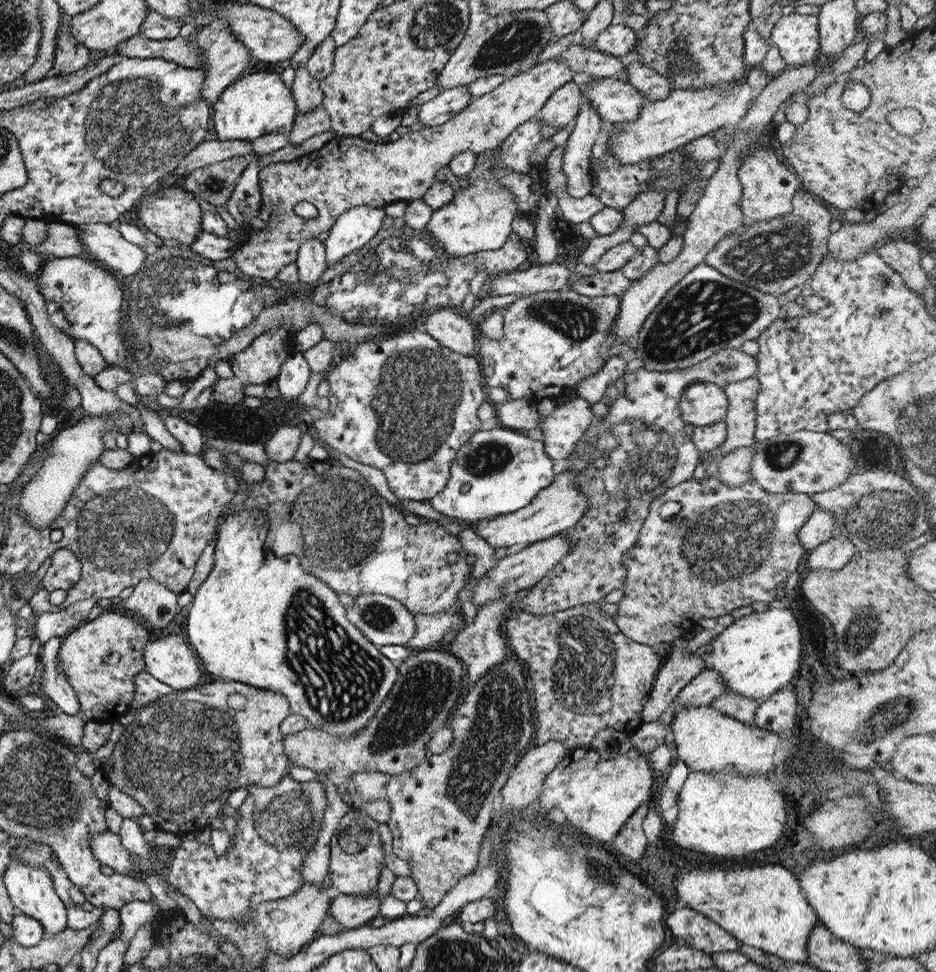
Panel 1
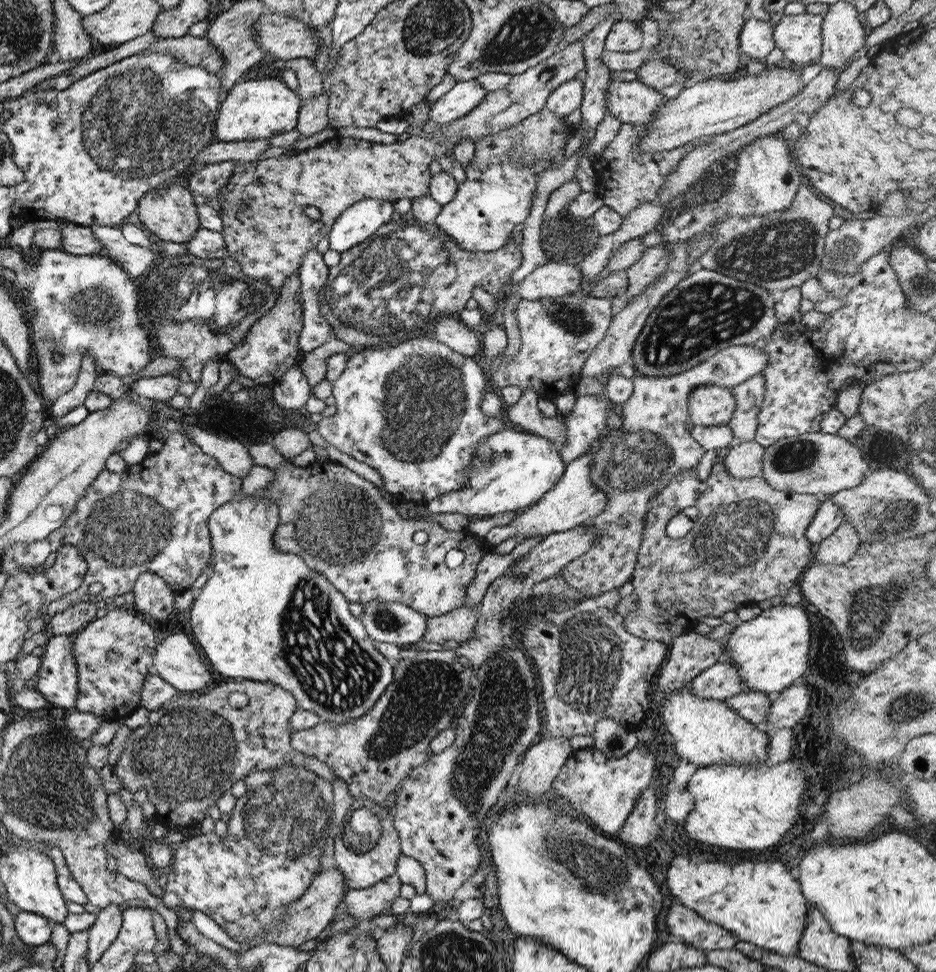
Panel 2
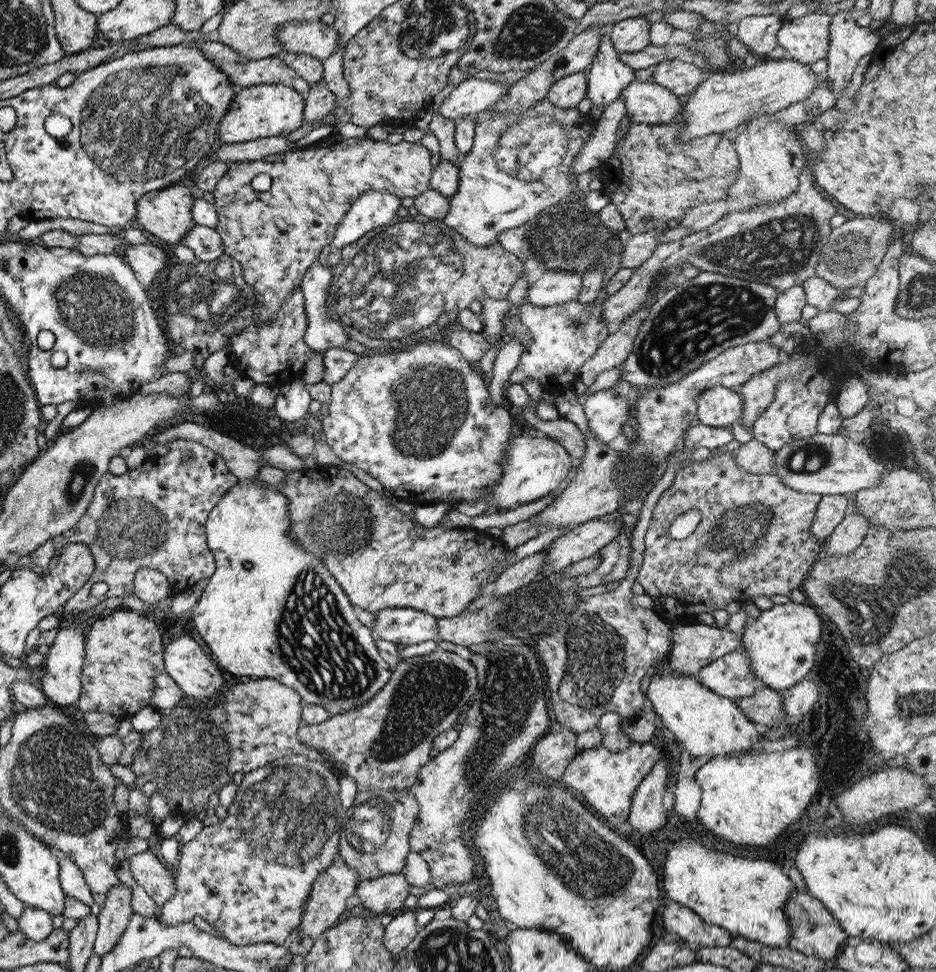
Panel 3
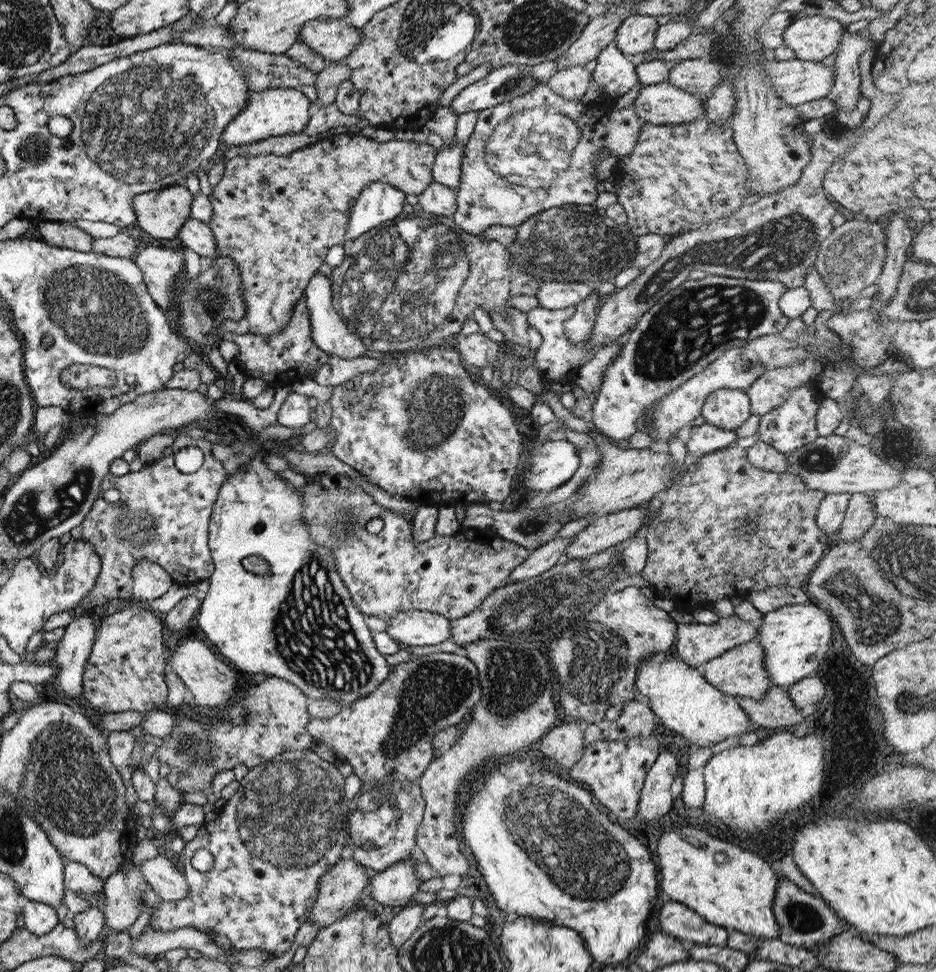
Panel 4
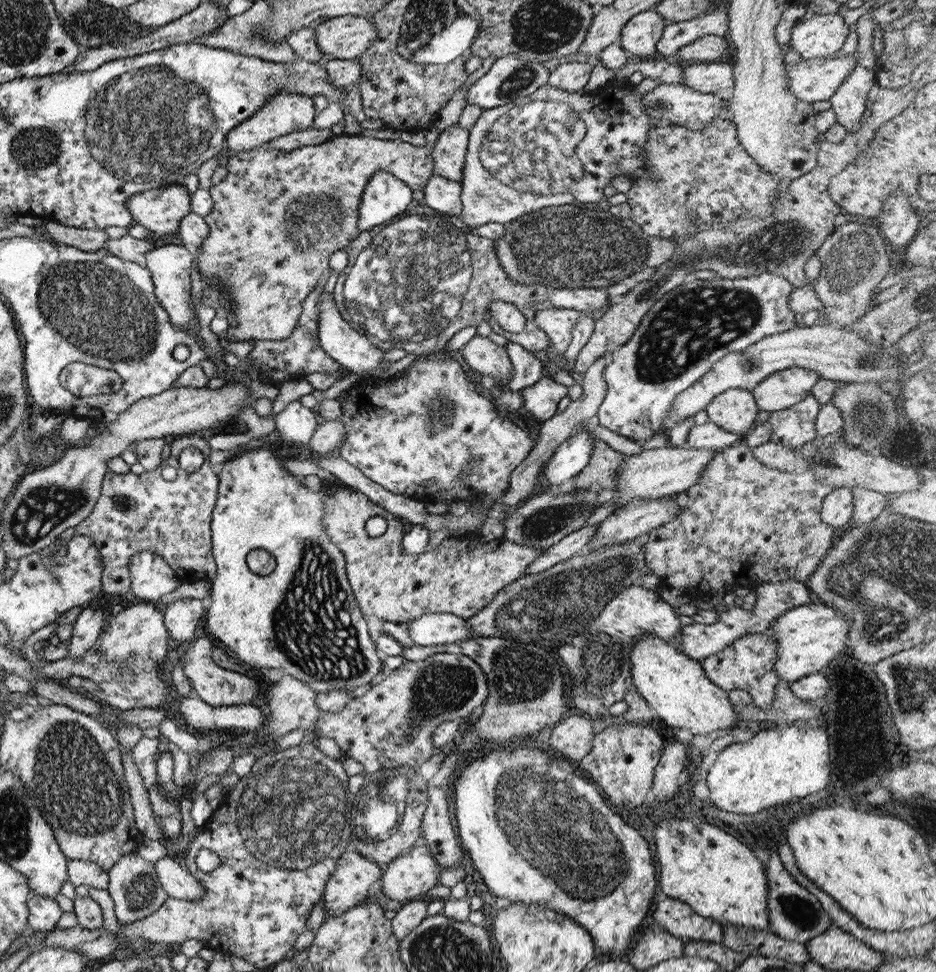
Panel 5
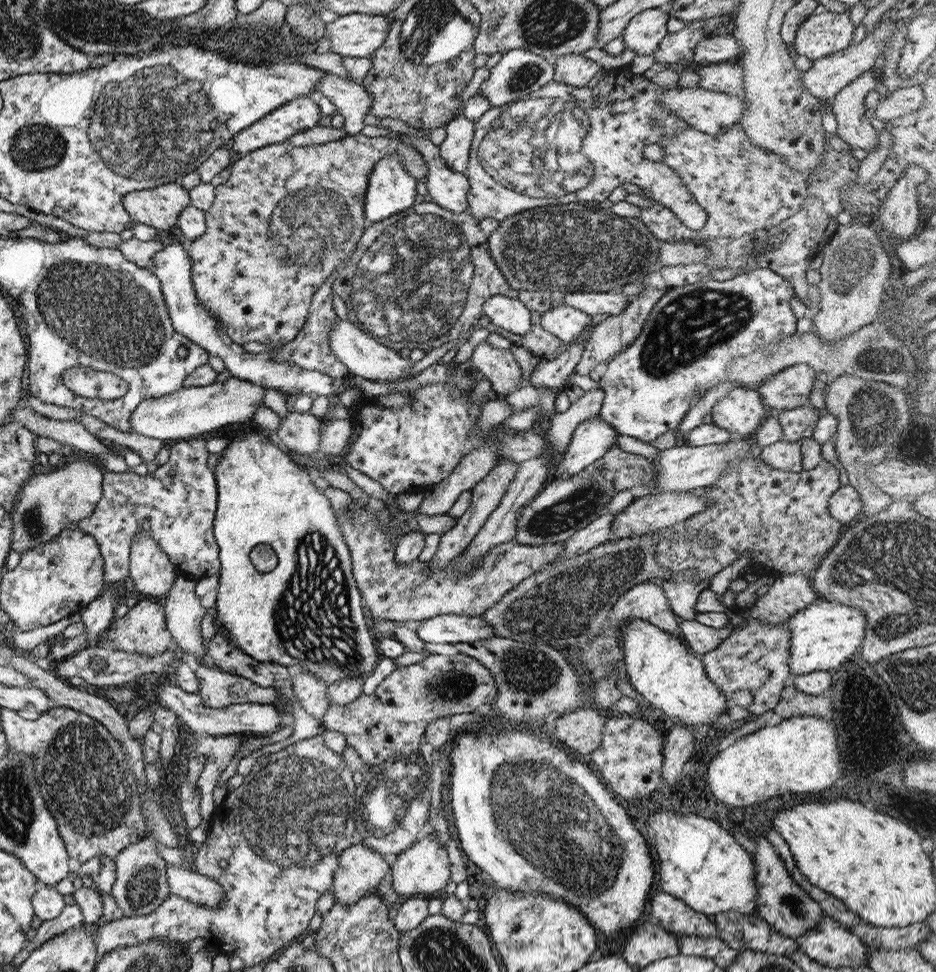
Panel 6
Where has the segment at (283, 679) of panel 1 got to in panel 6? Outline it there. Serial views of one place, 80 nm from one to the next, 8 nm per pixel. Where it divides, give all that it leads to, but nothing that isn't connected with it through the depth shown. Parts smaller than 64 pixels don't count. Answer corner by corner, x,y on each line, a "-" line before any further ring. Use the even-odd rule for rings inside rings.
257,430
249,431
241,434
241,436
232,437
228,440
227,446
218,455
218,461
212,471
216,482
216,510
213,518
213,538
217,546
217,558
220,562
220,570
217,582
217,594
214,602
215,622
218,629
224,633
226,637
231,637
231,644
235,644
241,652
245,652
249,658
253,658
255,662
273,662
283,666
291,665
289,658
295,660
293,666
321,666
321,668
303,668
303,672
311,672
318,679
321,679
327,686
329,683
338,681
345,677
354,677
357,675
369,676
371,669
378,662
378,654
376,651
376,638
372,636
372,630
365,623
365,616
361,611
362,598
357,592
355,580
351,576
351,554
345,546
343,534
335,526
335,515
330,508
329,501
325,498
323,491
319,491
312,481
313,475
308,475
308,472
301,465
297,465
289,456
283,453
277,446
273,445
266,433
-
258,544
269,545
277,556
279,564
277,568
273,568
271,572
257,572
249,561
249,553

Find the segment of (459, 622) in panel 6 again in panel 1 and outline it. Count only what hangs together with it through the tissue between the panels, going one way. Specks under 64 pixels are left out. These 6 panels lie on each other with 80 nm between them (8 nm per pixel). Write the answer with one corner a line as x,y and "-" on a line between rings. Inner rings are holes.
381,594
359,595
354,599
353,605
347,608
347,620
361,630
371,645
377,648
389,645
405,646
415,634
413,615
402,606
401,601

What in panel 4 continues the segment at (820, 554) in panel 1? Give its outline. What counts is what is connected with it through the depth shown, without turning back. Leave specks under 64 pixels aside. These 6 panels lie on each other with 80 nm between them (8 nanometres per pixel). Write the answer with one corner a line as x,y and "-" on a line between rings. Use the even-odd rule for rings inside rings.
870,493
850,495
843,521
835,533
837,544
855,542
860,536
863,536
863,531
868,530
869,526
876,520
869,496

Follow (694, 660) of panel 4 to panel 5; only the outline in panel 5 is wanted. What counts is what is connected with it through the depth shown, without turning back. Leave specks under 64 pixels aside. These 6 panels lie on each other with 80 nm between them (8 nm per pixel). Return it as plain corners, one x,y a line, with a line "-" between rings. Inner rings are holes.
785,580
779,582
771,582
771,584
763,584
754,589
756,592
756,599
751,608
751,610
744,610
738,607
736,604
725,607
721,610
721,618
711,624
704,625
699,623
694,623
692,621
683,620
679,631
679,638
681,644
681,654
691,658
693,660
703,662
707,656
711,654
717,654
719,650
723,650
725,646
729,646
730,642
733,642
736,638
740,636
745,636
749,633
763,633
770,628
770,624
778,617
781,616
786,610
791,610
796,606
803,606
814,601
811,592
806,588
804,582
793,582
793,580

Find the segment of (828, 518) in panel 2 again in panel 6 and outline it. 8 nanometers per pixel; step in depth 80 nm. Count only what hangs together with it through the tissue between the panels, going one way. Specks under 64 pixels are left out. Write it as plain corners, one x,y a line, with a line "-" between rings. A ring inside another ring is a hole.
847,484
840,486
829,497
827,512
839,524
845,524
860,516
862,500
857,490

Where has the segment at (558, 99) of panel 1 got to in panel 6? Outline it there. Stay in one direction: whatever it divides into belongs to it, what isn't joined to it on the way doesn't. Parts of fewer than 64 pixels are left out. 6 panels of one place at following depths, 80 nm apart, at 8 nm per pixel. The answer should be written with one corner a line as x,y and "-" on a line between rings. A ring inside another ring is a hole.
565,54
554,61
552,82
575,88
585,86
600,66
580,54

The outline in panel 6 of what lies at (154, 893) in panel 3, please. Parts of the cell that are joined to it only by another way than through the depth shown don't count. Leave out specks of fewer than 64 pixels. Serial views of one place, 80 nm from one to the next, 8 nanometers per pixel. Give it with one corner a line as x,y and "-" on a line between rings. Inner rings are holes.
166,864
168,890
193,904
218,906
224,898
224,888
215,880
211,880
190,867
175,867

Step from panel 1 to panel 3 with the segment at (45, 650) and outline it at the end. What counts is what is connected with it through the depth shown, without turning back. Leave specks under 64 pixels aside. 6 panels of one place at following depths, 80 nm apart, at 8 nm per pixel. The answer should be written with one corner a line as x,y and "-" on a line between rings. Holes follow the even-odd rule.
84,623
74,627
59,628
53,643
49,645
49,650
42,664
41,670
44,674
41,679
41,692
49,700
50,704
57,706
75,705
82,691
80,673
83,663
83,646
85,635
88,634
88,626

